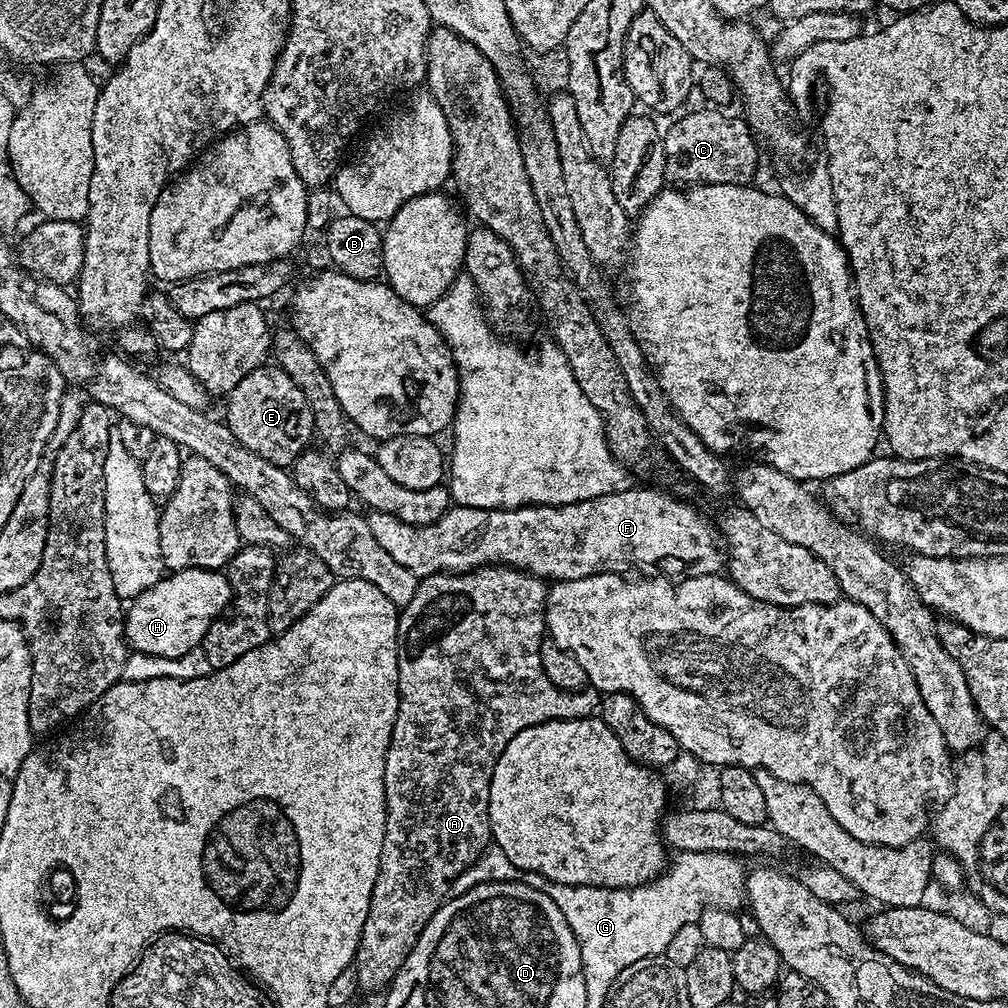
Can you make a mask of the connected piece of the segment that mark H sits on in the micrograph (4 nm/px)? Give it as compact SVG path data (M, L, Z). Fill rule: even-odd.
M183 568L181 572L172 572L160 577L158 583L138 594L126 608L124 638L133 652L150 654L158 658L179 658L181 654L190 654L190 650L201 647L206 630L218 617L225 615L232 599L232 587L228 584L223 571L211 568Z

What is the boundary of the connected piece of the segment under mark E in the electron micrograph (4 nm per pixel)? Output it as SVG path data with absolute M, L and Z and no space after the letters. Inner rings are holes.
M265 366L246 374L232 392L227 393L228 417L226 423L234 438L254 450L266 462L274 462L280 468L291 469L292 464L314 440L314 418L310 402L292 379L275 366Z

